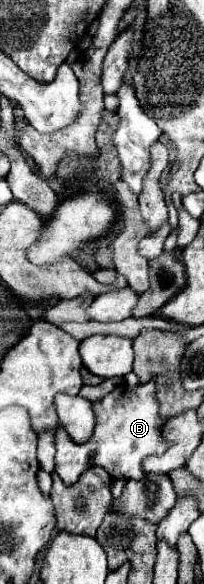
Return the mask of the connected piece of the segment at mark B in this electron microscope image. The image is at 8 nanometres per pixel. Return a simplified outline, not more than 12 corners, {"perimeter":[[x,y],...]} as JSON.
{"perimeter":[[154,382],[96,400],[88,442],[58,426],[54,472],[66,486],[90,466],[142,480],[168,448]]}

